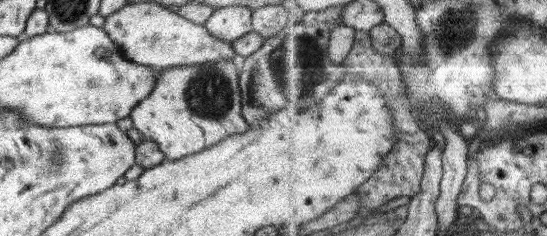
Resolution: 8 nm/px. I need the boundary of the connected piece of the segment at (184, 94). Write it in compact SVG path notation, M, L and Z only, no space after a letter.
M221 60L197 65L164 69L157 74L153 91L131 111L131 119L147 139L154 141L168 160L177 160L217 145L230 135L246 133L249 125L242 116L242 93L239 85L239 62Z

